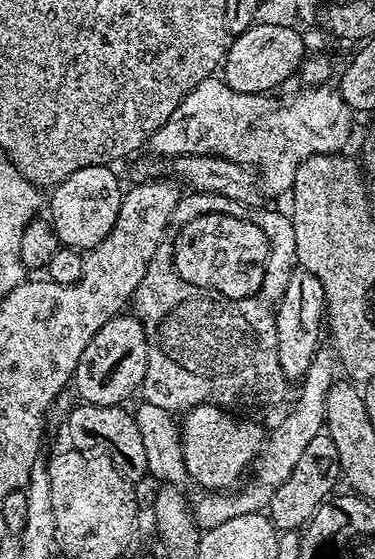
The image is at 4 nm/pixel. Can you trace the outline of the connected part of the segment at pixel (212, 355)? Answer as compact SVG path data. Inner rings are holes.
M228 202L227 213L242 215L246 220L258 222L268 241L268 262L264 266L262 284L258 293L250 298L227 298L213 290L198 288L176 271L174 246L171 241L161 242L158 252L142 276L142 284L132 293L131 313L142 324L148 341L148 363L142 387L143 401L169 412L187 412L195 406L212 405L236 412L239 406L252 410L255 406L265 408L278 404L288 398L289 378L278 364L278 332L276 331L276 312L279 302L284 298L286 288L290 288L292 275L298 270L298 243L294 237L294 224L287 213L264 210L254 206L243 206Z

